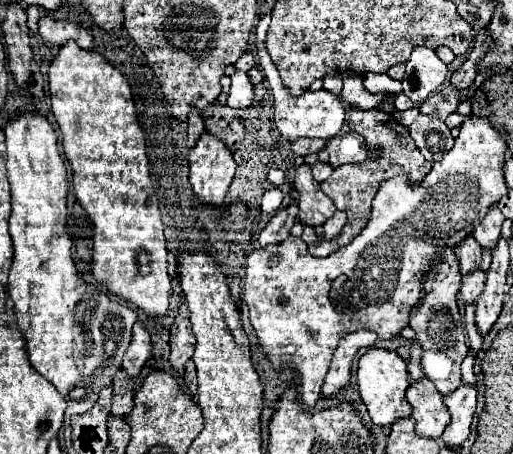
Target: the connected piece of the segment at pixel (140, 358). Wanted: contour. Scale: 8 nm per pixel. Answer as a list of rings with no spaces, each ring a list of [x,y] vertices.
[[[138,321],[132,329],[132,341],[130,341],[130,345],[124,353],[124,361],[122,361],[122,367],[128,371],[128,375],[132,379],[138,377],[140,369],[144,367],[146,359],[150,357],[150,349],[152,349],[150,343],[152,343],[152,339],[150,339],[148,329],[144,327],[142,321]]]

